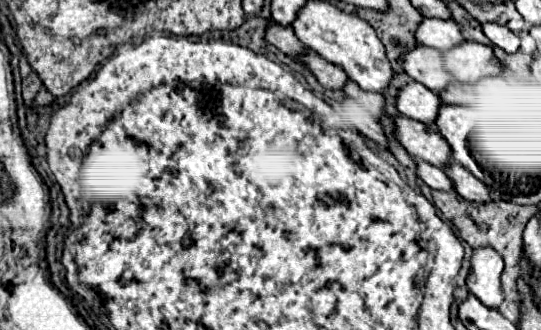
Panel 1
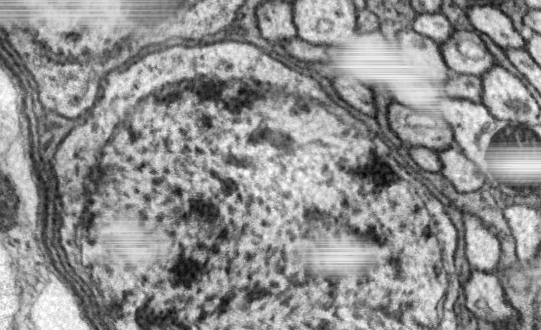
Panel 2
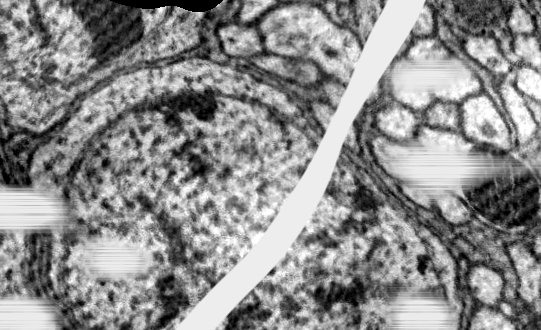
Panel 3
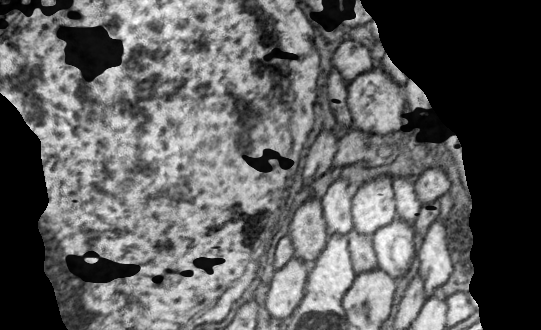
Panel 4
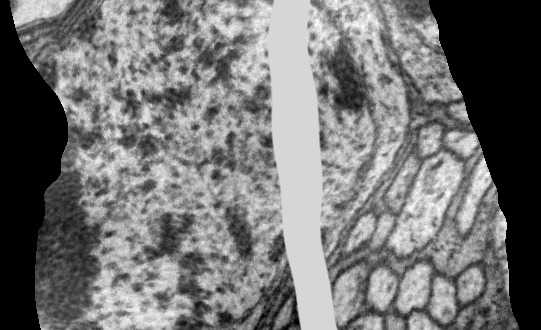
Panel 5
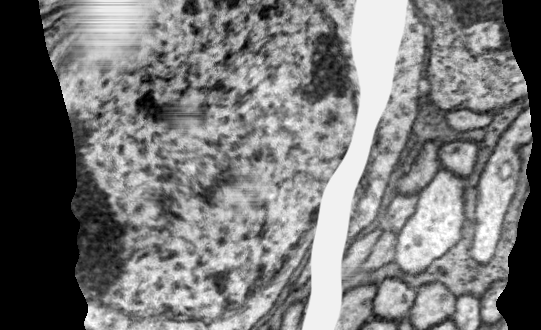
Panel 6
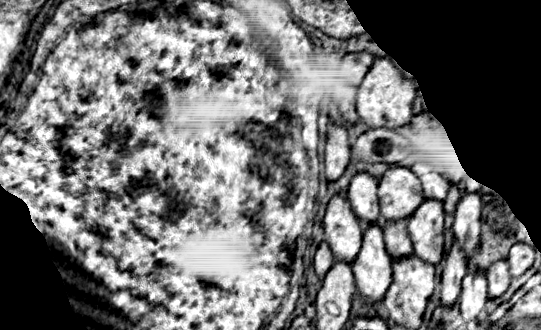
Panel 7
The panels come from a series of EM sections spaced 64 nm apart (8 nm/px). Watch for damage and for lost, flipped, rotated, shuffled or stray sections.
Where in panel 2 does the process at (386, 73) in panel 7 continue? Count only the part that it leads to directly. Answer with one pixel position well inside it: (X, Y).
(323, 17)

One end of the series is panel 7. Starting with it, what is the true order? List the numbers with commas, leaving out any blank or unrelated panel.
7, 4, 2, 3, 5, 1, 6

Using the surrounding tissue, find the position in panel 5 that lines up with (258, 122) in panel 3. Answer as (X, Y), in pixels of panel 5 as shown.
(356, 154)

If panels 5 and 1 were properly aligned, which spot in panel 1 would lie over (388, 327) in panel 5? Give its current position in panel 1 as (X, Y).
(447, 96)

